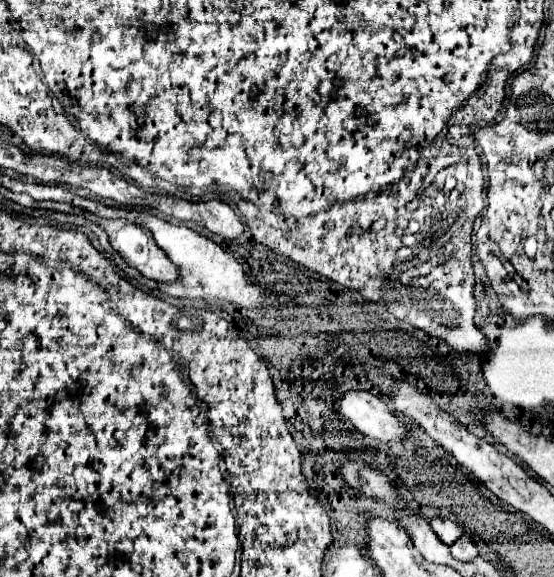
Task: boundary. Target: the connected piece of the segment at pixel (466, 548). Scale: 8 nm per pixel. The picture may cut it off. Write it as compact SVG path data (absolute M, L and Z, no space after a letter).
M460 537L460 539L450 547L450 551L452 551L452 555L454 555L456 559L462 559L462 561L470 561L470 559L474 559L474 557L480 553L478 545L476 545L470 537Z

